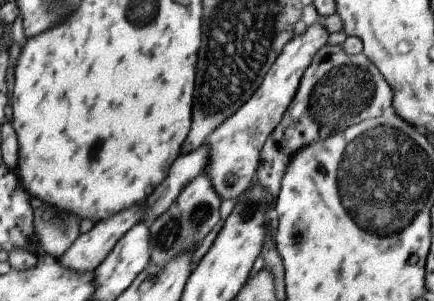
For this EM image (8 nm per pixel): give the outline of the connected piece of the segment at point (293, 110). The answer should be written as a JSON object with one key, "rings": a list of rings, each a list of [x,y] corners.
{"rings":[[[340,44],[322,45],[304,69],[288,108],[259,152],[256,180],[271,194],[269,210],[275,205],[279,184],[292,153],[315,140],[341,133],[361,120],[380,116],[391,107],[392,97],[389,84],[362,52],[346,56]]]}

